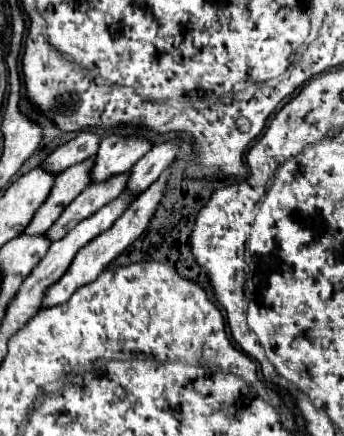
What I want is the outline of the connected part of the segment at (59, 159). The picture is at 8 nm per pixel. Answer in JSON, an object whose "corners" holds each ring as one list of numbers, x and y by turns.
{"corners":[[81,130,73,140,61,144,55,152,47,156,43,166,51,172,63,172,73,164,83,162,85,158,97,154,97,146,101,142,101,136,95,134,93,130]]}

